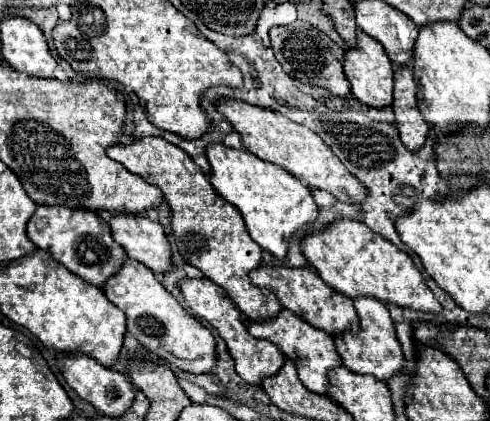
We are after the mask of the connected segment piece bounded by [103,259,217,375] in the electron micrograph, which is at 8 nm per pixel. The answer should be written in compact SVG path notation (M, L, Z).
M125 261L123 269L113 275L103 287L107 299L115 303L127 315L127 331L159 361L165 365L179 367L195 375L209 373L217 363L215 337L199 323L197 317L189 315L179 301L157 281L155 273L137 261Z

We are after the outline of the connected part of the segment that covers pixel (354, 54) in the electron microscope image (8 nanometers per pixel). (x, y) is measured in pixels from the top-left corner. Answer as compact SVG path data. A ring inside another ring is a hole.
M361 29L357 31L357 47L349 49L345 53L345 61L343 61L343 69L345 75L351 83L351 91L353 95L369 105L369 107L389 107L393 103L393 79L395 79L395 69L393 63L389 61L383 45L375 39L371 39L367 33L363 33Z

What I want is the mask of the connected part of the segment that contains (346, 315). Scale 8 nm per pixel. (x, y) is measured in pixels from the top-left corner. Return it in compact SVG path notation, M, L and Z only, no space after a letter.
M263 265L255 271L251 271L251 281L257 287L275 293L279 303L285 309L293 311L297 317L301 317L309 325L327 331L329 335L357 333L359 331L359 317L357 317L357 311L353 307L353 301L343 297L341 293L333 291L313 269L307 269L307 267L291 269L291 267L283 267L283 265L275 265L275 267Z

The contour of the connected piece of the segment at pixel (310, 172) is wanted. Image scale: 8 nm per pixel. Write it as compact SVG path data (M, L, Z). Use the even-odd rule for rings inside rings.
M221 99L217 103L217 109L227 117L227 121L235 127L235 131L241 135L243 147L257 155L259 159L279 165L291 175L295 175L301 183L305 183L311 189L321 189L331 195L335 195L339 201L347 203L361 203L367 197L367 187L355 179L347 171L347 167L339 161L339 157L321 141L317 133L307 129L305 125L293 123L291 119L269 111L269 109L259 109L255 105L235 101L235 99Z

